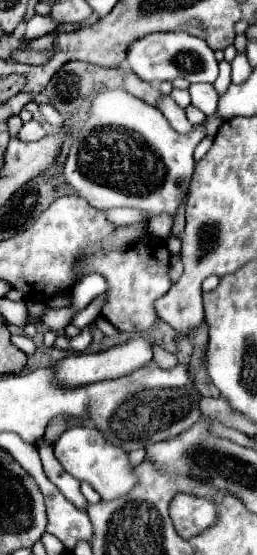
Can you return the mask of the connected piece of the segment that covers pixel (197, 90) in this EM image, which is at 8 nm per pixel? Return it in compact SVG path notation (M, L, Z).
M190 84L190 96L192 96L192 104L200 108L206 116L216 112L218 92L214 90L212 84Z

